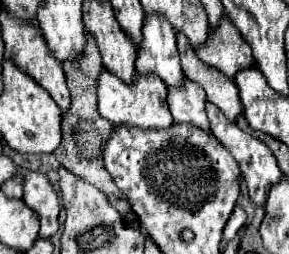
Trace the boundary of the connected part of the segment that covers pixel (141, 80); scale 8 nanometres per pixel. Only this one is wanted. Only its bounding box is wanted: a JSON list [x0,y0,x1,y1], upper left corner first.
[99,68,173,130]

